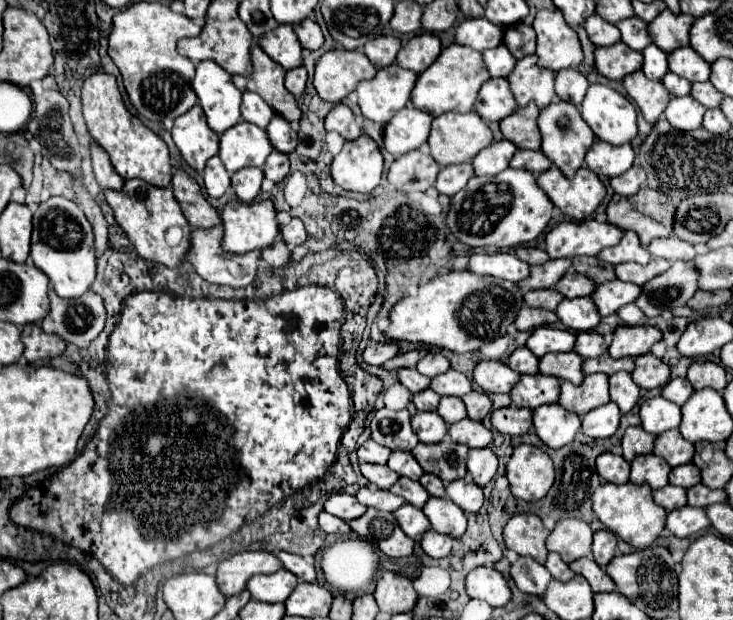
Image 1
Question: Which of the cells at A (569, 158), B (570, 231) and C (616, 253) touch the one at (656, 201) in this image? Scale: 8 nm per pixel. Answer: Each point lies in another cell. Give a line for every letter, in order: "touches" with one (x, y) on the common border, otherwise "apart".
A: apart
B: touches (616, 225)
C: touches (637, 237)

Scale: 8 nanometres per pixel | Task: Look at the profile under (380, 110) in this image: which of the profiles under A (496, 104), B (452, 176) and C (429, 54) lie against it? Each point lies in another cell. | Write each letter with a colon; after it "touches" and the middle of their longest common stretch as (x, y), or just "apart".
A: apart
B: apart
C: touches (406, 68)

